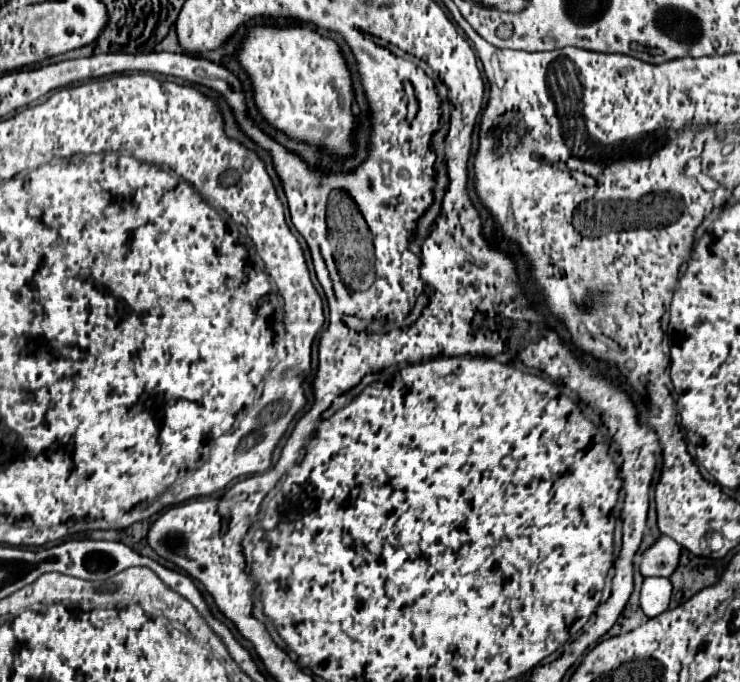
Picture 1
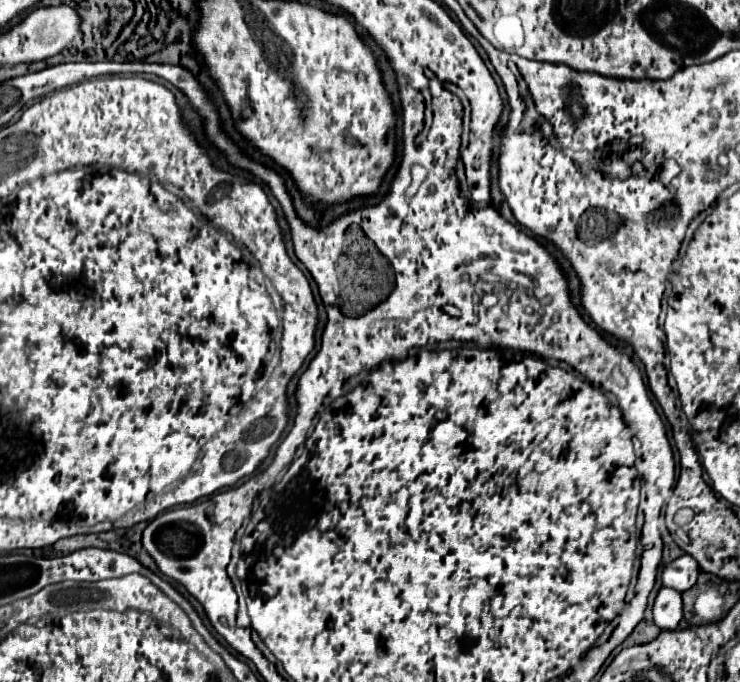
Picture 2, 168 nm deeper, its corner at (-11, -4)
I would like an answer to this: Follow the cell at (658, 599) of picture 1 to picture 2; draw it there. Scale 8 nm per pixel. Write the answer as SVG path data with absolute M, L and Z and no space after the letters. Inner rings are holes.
M661 588L655 598L653 618L661 630L675 630L683 618L681 594L671 588Z

